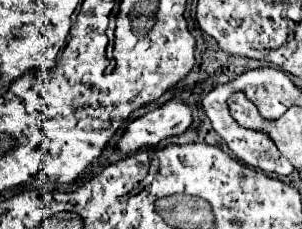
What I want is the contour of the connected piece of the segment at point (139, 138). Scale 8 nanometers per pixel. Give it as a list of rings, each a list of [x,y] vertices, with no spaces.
[[[171,100],[165,106],[147,112],[143,118],[133,120],[117,142],[121,154],[133,154],[143,146],[157,146],[161,140],[179,136],[191,126],[191,110],[181,100]]]

